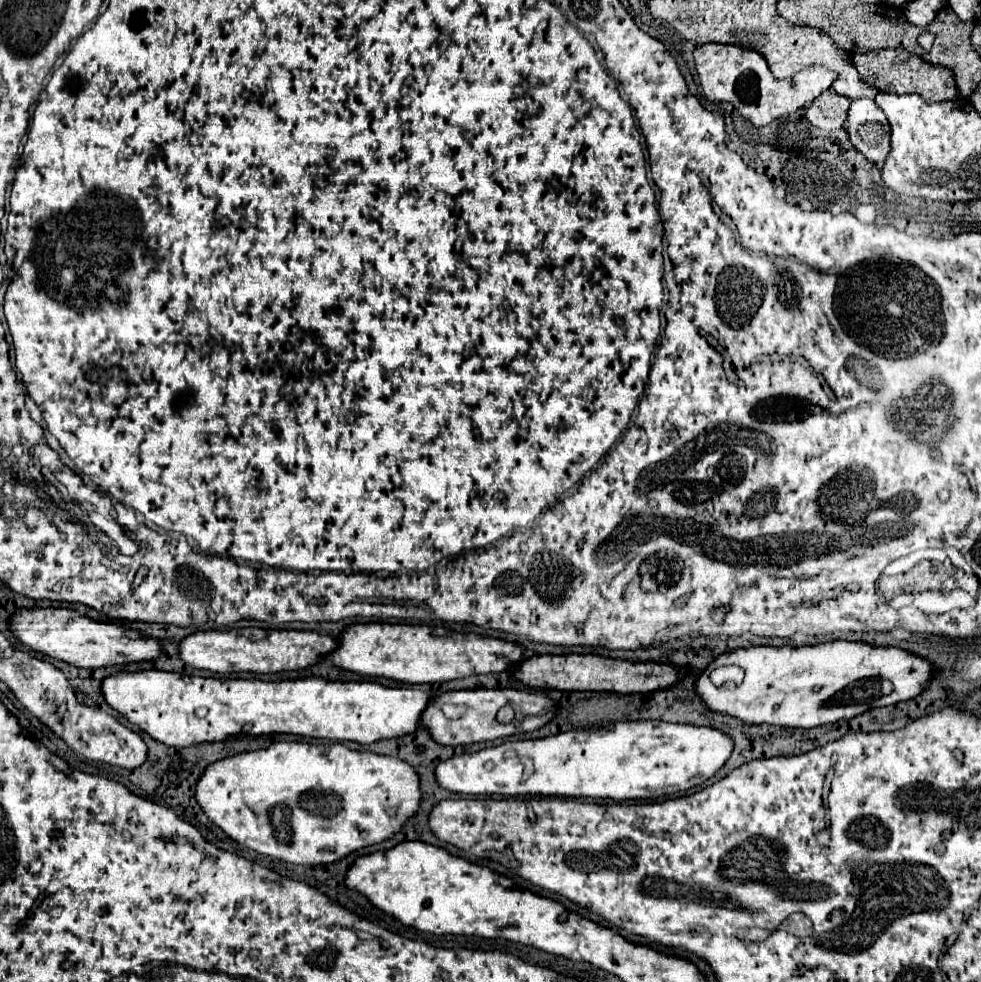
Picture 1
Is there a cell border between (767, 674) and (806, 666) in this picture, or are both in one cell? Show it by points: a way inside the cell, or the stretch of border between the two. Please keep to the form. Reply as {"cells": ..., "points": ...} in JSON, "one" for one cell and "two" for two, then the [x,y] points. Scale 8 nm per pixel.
{"cells":"one","points":[[769,676]]}

